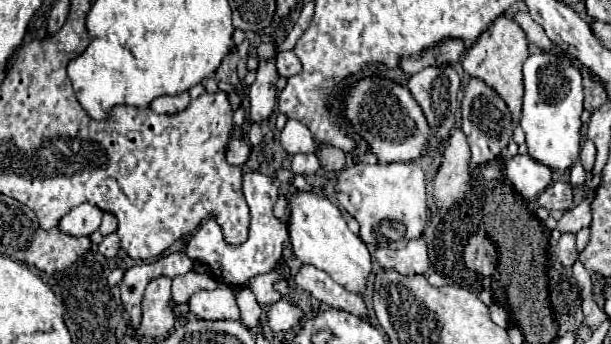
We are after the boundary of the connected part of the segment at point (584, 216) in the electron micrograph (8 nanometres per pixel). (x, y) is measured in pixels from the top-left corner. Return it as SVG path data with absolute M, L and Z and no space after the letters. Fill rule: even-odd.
M592 192L584 202L580 202L576 208L564 212L564 216L558 220L558 230L560 230L562 234L564 234L564 232L576 234L578 230L582 230L582 228L586 228L586 226L590 224L590 220L592 220L592 214L590 214L592 196L594 196L594 192Z

